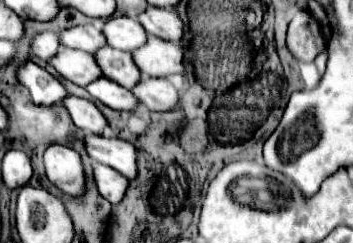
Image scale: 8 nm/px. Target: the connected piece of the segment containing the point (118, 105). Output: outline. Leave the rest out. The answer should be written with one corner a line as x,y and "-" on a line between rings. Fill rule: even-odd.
97,78
91,84
85,86
85,90
99,102
103,102
105,106
113,108
113,110
133,110
137,108
135,98
131,96
131,92
107,78

